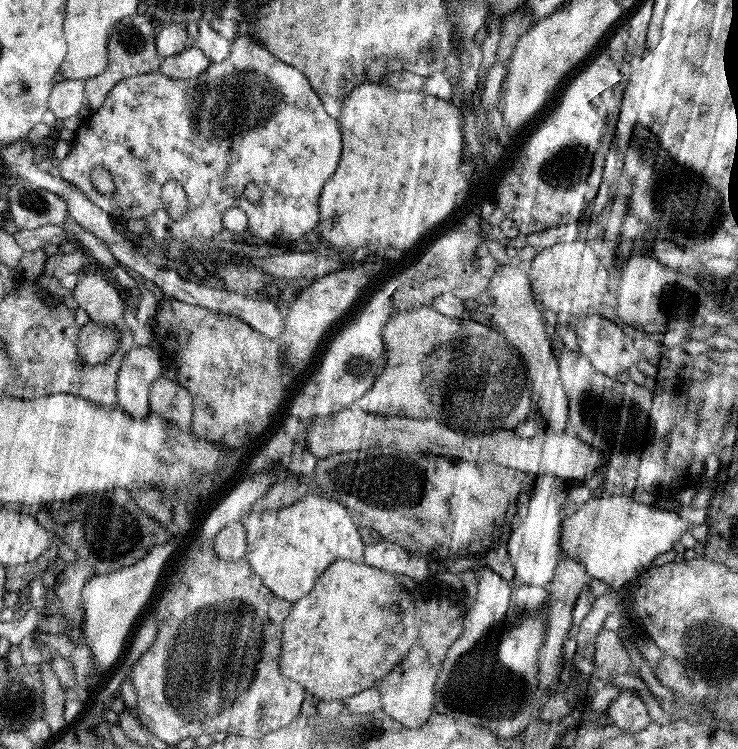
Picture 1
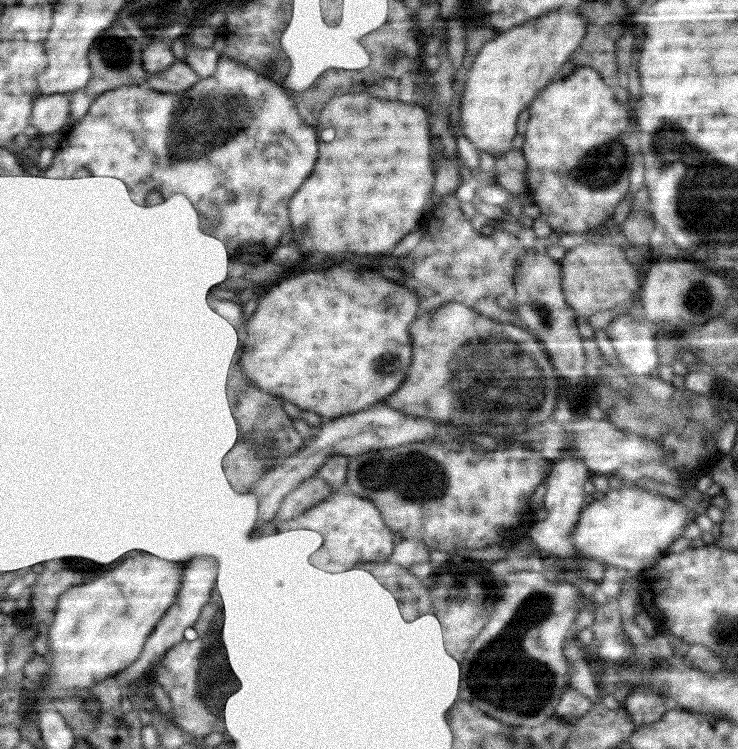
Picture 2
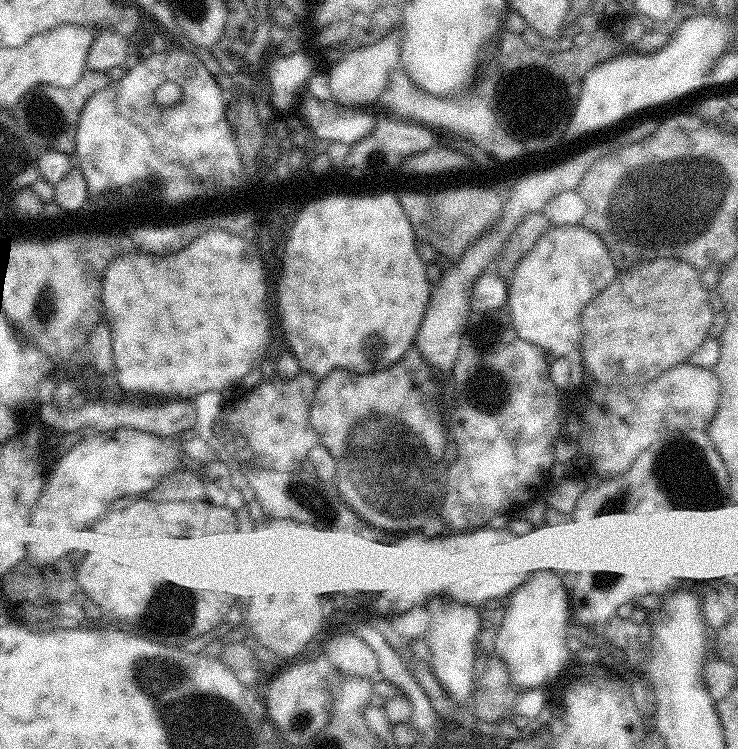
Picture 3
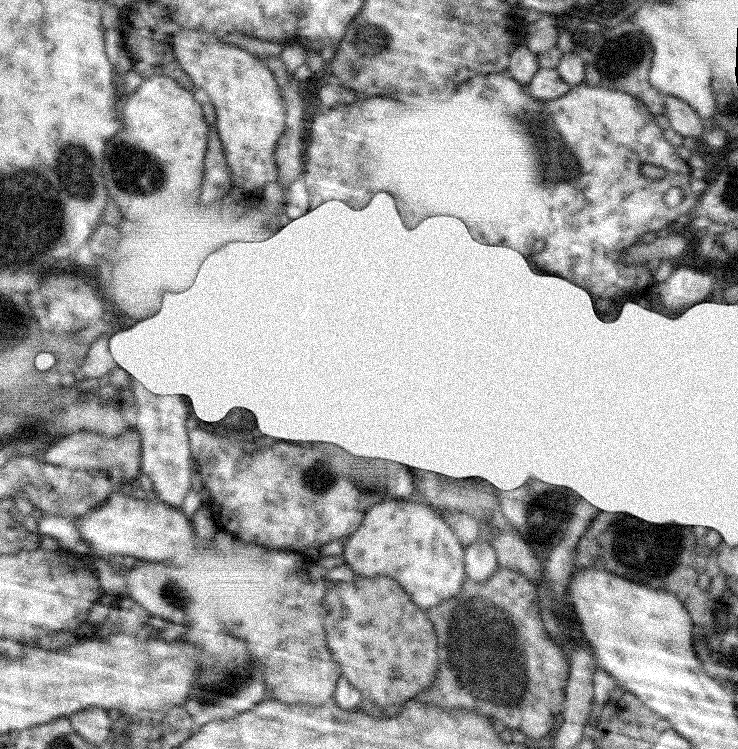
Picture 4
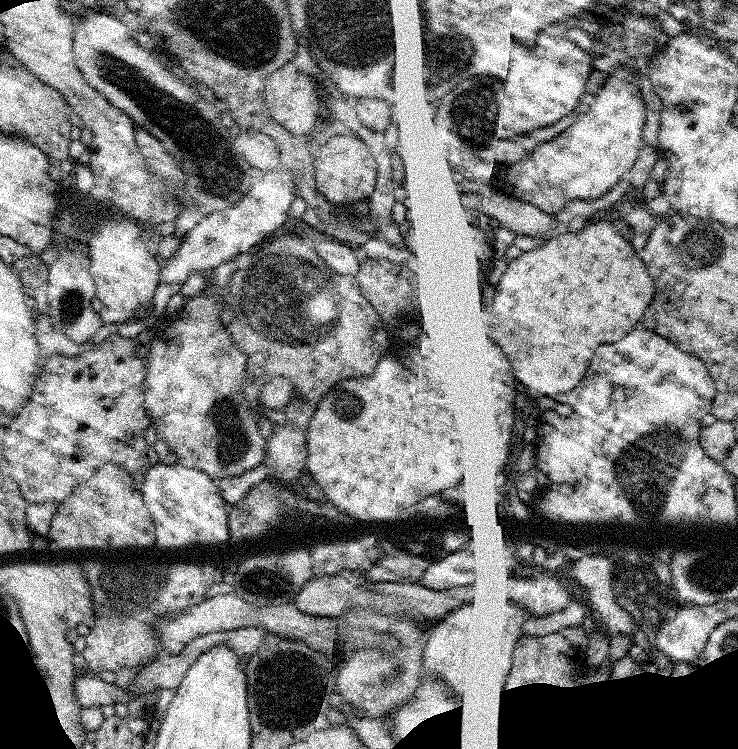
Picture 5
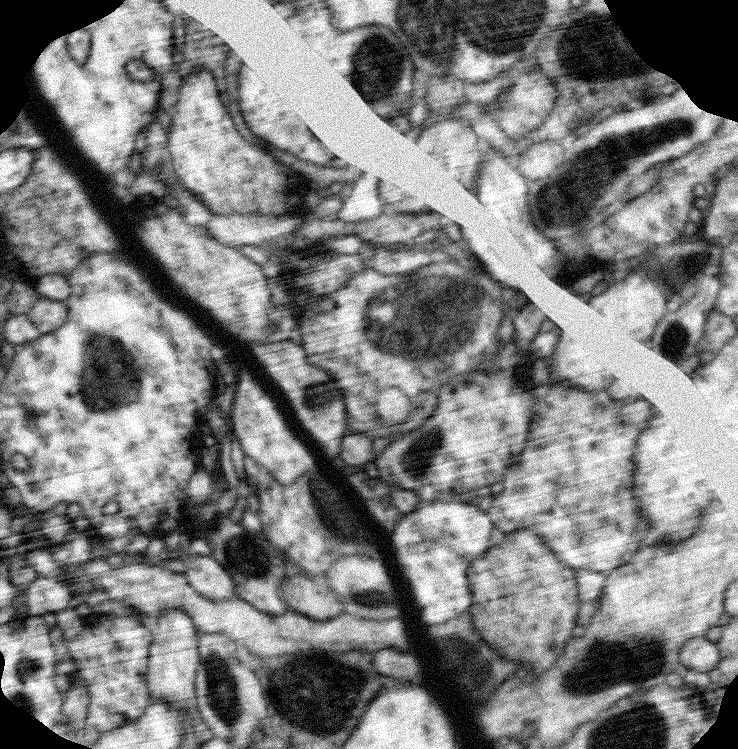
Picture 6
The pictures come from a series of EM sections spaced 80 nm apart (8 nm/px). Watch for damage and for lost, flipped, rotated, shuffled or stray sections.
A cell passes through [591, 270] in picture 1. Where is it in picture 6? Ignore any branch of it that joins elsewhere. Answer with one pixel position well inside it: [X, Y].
[445, 154]

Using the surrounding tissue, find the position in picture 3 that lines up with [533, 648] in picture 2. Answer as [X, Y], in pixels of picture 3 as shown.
[655, 502]

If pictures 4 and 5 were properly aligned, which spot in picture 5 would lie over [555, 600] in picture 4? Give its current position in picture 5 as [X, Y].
[205, 626]

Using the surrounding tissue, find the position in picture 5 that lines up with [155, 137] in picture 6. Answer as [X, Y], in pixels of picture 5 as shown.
[642, 160]

